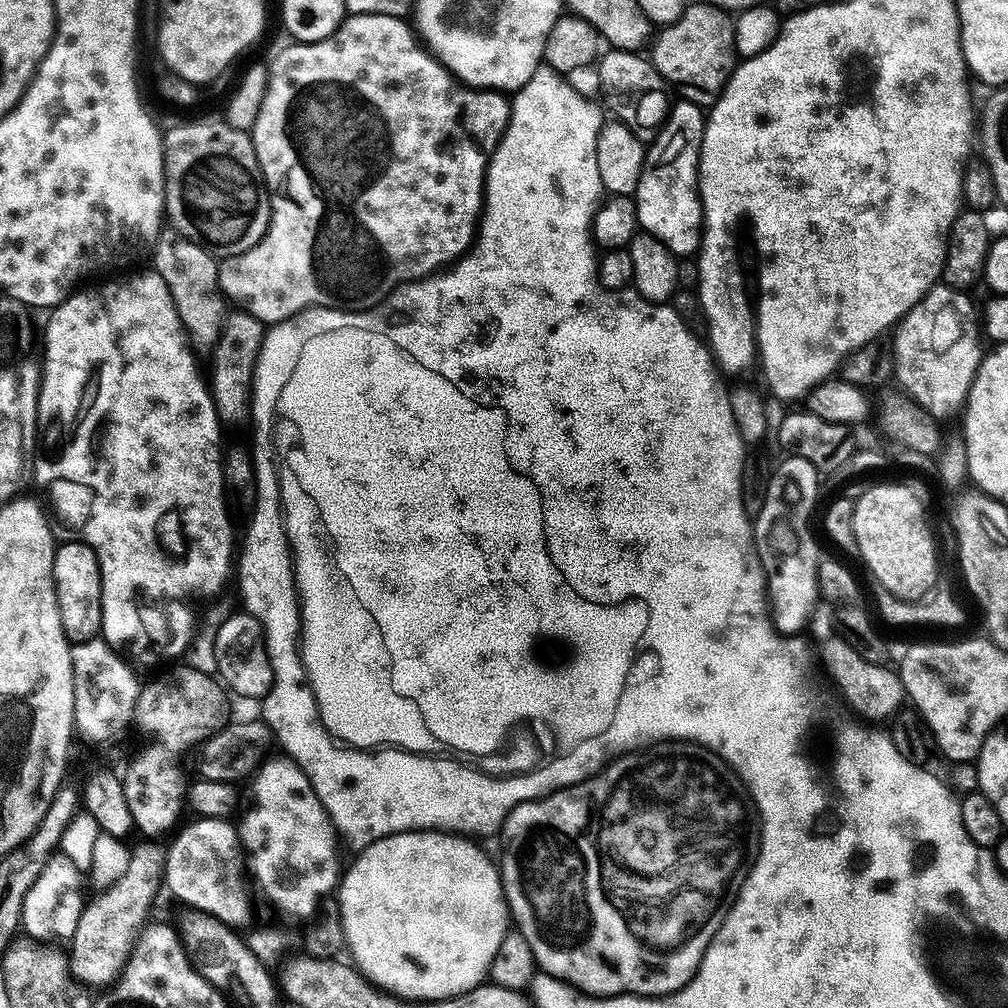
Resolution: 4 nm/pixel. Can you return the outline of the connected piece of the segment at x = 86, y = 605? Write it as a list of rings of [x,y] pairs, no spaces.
[[[75,538],[64,543],[57,547],[52,567],[58,618],[62,620],[62,630],[69,642],[72,644],[84,643],[101,635],[102,582],[100,581],[100,567],[93,548],[80,543]]]

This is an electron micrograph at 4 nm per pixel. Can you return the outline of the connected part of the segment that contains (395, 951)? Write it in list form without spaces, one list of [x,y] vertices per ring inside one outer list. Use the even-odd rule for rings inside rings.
[[[417,830],[383,836],[378,842],[359,849],[357,856],[360,857],[349,868],[347,865],[346,871],[338,881],[338,901],[346,952],[352,955],[350,960],[356,971],[363,974],[370,983],[402,1000],[445,1000],[485,983],[490,966],[494,962],[494,954],[498,954],[498,946],[501,945],[504,933],[509,931],[510,913],[500,881],[500,869],[494,863],[493,857],[491,860],[476,844],[479,843],[475,839],[451,832]]]

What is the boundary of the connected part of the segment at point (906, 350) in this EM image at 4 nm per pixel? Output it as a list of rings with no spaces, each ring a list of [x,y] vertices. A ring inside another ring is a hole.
[[[943,282],[932,285],[913,308],[895,325],[896,337],[891,337],[892,358],[894,361],[894,380],[905,393],[929,412],[937,422],[944,422],[947,416],[965,407],[968,391],[982,359],[978,331],[978,308],[972,305],[967,291],[950,288]]]

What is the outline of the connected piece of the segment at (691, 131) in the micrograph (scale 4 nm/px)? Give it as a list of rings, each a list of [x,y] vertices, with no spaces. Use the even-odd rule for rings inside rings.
[[[680,100],[677,104],[675,101],[669,107],[668,119],[655,133],[656,141],[647,145],[644,165],[634,193],[640,228],[658,242],[664,243],[677,258],[695,257],[700,250],[700,240],[704,234],[704,201],[700,199],[700,147],[704,137],[705,119],[705,109],[700,109],[688,100]]]

